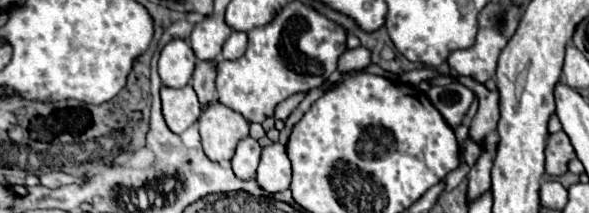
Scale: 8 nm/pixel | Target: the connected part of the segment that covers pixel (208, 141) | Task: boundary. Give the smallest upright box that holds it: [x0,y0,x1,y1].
[199,101,249,161]

